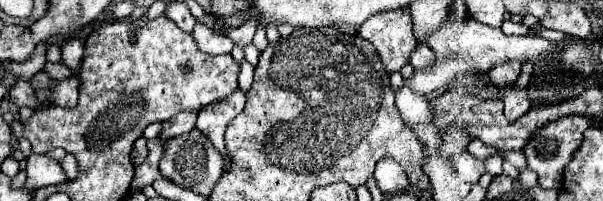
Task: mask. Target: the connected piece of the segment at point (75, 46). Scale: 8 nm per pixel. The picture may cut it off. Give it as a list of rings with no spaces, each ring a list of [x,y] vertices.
[[[72,37],[62,45],[62,61],[68,69],[80,71],[82,65],[82,55],[84,55],[84,39],[82,37]]]

